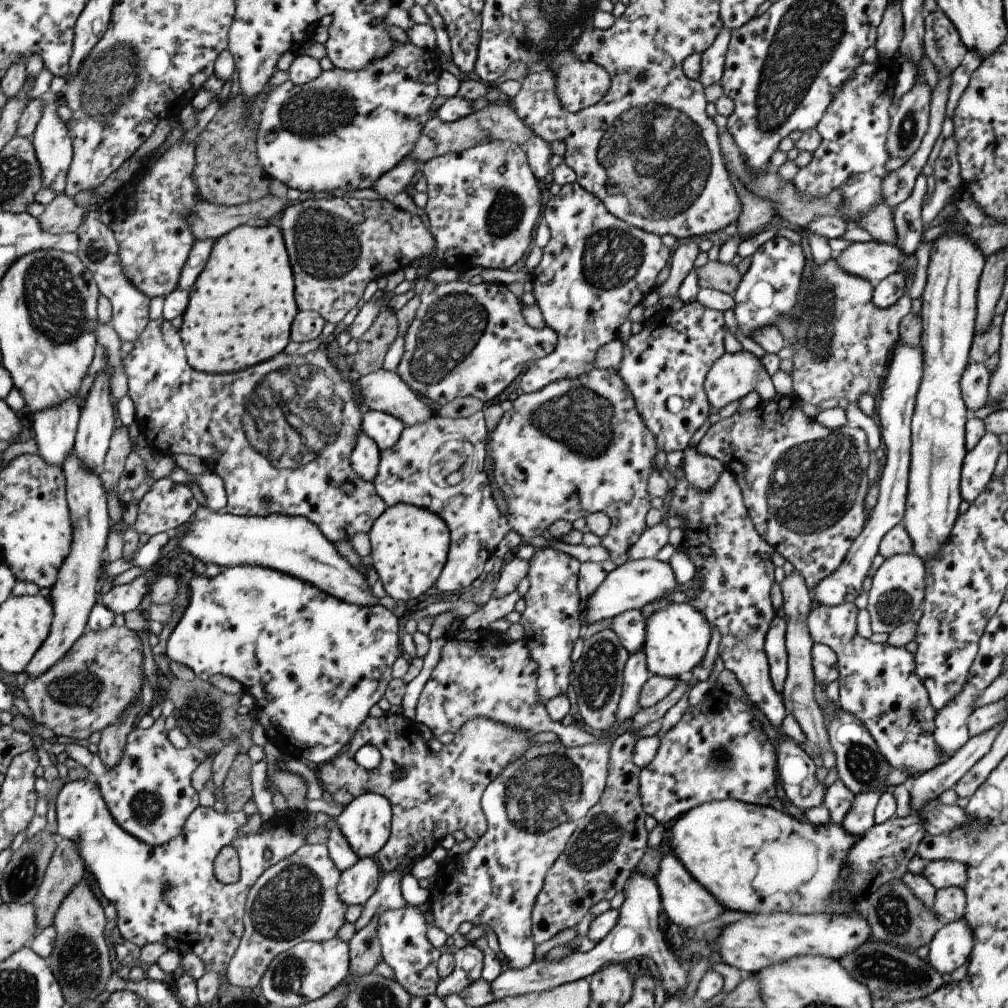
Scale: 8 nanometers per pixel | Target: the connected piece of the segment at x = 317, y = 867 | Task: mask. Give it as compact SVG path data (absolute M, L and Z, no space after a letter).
M305 844L288 858L266 868L250 889L246 899L243 916L243 935L238 948L228 964L226 978L230 984L240 988L254 988L258 986L268 965L278 954L304 941L327 941L338 934L342 924L346 922L344 914L348 906L338 898L338 881L340 871L330 858L325 844Z

